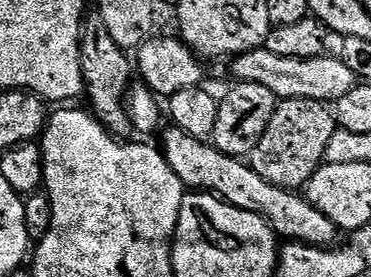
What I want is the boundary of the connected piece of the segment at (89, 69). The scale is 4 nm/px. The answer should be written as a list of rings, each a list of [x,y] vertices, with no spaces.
[[[94,21],[94,24],[87,26],[82,32],[82,82],[84,84],[85,98],[90,98],[88,104],[89,110],[95,119],[102,124],[112,135],[116,137],[126,137],[131,134],[132,124],[130,114],[126,112],[125,98],[132,86],[130,80],[130,58],[127,52],[123,51],[120,45],[116,45],[116,41],[112,41],[112,33],[108,33],[108,29],[100,21]]]

